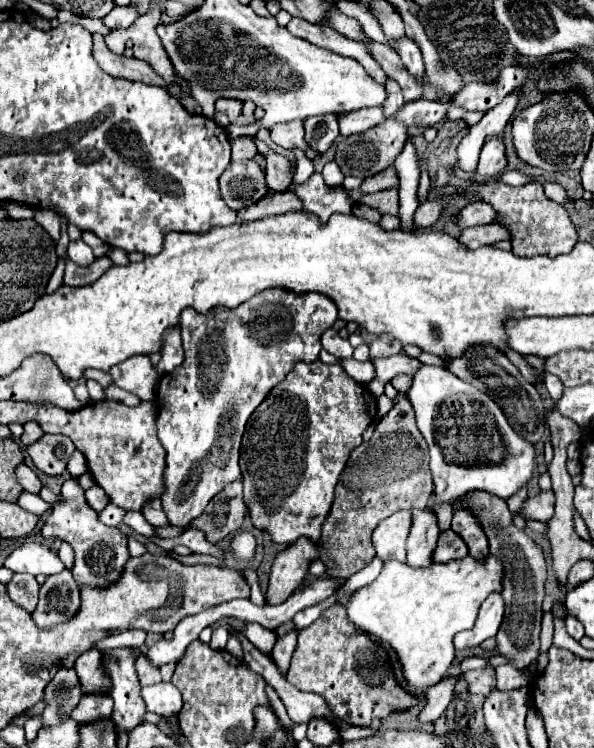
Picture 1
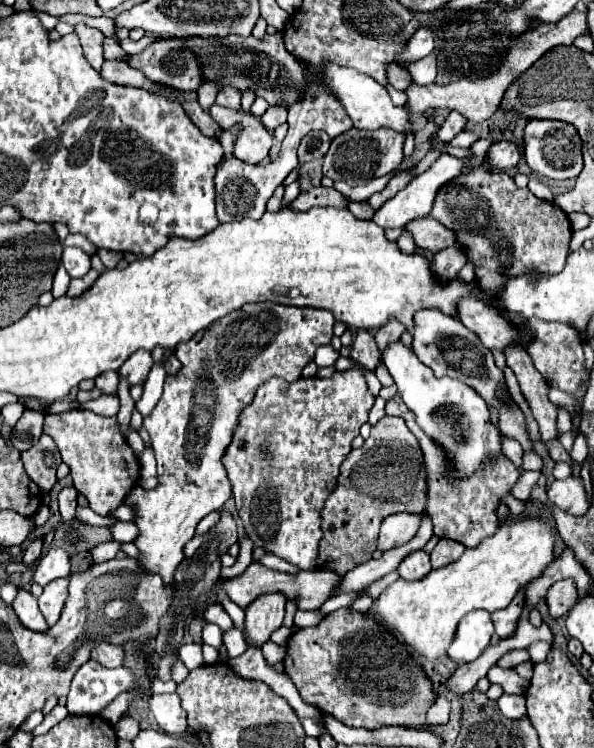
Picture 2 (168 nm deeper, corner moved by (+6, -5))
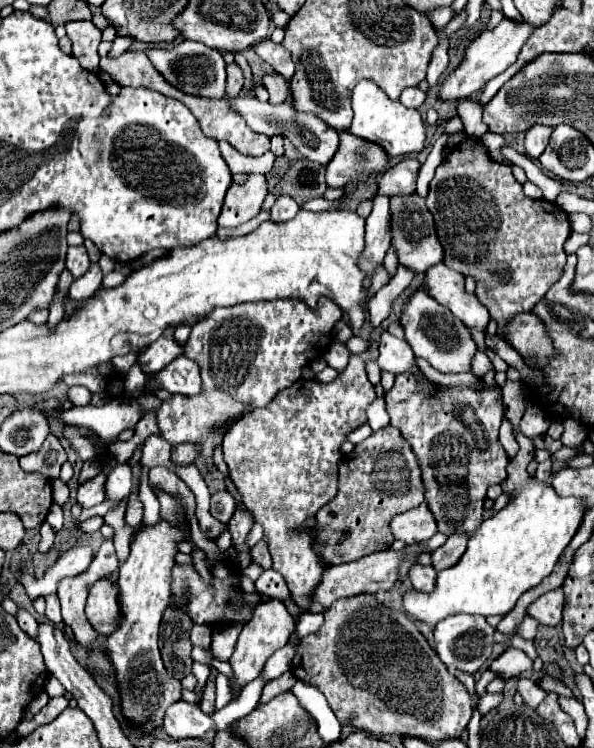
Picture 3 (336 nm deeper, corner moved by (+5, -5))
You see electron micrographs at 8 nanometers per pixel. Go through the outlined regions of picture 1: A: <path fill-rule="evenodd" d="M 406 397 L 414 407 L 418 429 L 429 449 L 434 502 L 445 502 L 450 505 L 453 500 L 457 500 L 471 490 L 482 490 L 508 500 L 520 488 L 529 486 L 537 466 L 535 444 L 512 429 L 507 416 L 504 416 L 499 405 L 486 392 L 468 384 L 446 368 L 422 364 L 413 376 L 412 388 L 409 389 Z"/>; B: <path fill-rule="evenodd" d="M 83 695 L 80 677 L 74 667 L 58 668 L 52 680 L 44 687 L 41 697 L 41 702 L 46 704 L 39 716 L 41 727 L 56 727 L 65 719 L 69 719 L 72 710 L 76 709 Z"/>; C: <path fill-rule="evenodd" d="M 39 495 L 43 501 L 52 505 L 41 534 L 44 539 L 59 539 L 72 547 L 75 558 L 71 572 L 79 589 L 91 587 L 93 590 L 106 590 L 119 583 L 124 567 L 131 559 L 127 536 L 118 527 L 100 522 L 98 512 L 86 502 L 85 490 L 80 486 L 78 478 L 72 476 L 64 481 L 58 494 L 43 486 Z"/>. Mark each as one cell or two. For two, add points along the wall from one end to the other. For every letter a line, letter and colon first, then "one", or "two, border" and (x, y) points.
A: one
B: one
C: one

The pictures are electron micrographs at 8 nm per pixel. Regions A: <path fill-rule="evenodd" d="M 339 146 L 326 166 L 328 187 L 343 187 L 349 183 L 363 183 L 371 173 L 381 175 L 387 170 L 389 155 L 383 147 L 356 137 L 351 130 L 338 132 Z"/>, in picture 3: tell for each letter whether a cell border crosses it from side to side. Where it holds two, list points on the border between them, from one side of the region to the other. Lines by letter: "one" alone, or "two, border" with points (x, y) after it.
A: one

